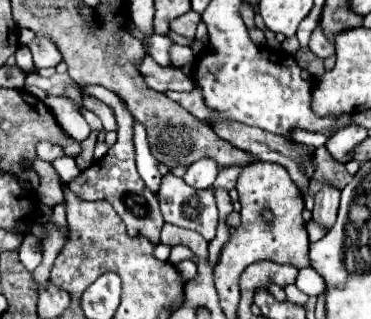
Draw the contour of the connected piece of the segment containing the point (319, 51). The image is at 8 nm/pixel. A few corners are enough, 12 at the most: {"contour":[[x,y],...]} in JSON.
{"contour":[[322,27],[314,29],[308,47],[316,57],[334,55]]}

